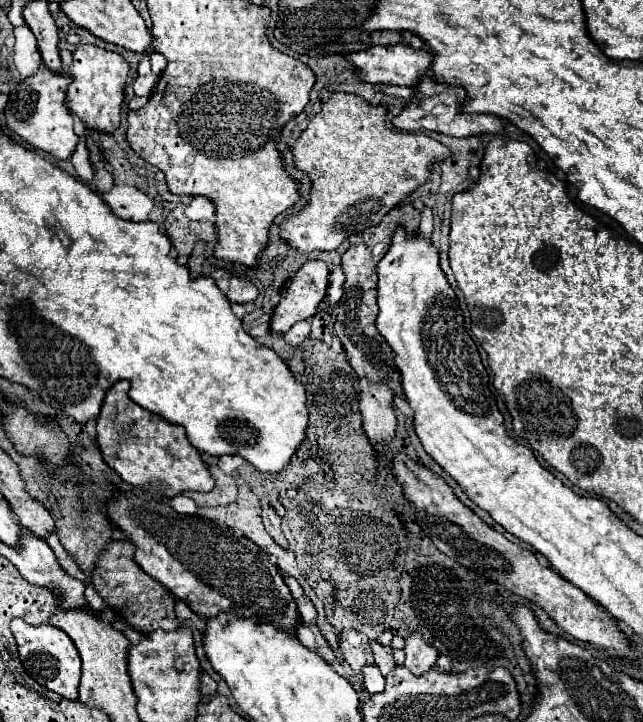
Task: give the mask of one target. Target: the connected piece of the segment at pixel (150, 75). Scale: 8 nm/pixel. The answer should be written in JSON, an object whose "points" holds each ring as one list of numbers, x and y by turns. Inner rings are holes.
{"points":[[144,56,140,66,138,66,138,75,134,80,134,92,136,92,136,96,148,96,152,92,152,88,156,86,156,82,158,82,158,76,150,70,148,56]]}

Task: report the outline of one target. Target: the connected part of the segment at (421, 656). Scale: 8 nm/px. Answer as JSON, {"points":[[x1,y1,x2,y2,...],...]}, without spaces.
{"points":[[410,632,406,636,404,652,406,652,404,666,408,670,412,670,414,674,422,674,428,668,432,668,438,658,438,650,432,644,426,644,426,640,422,640,422,636,418,636,418,632]]}

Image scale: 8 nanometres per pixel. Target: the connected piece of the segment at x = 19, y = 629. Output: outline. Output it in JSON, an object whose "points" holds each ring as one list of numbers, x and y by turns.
{"points":[[18,618,12,620,10,628,16,638,18,654,20,654,24,670,38,684,46,686,48,690,58,692,64,698,76,700,78,698,78,682,80,682,80,656,78,656,78,650,74,648,74,642,70,640,70,636,66,636,66,632,62,632,60,628,54,628,52,624,32,626]]}

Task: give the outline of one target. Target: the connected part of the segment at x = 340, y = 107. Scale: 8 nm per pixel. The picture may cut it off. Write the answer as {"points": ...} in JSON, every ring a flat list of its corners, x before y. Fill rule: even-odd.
{"points":[[332,94,328,104,310,120,308,128,300,134,292,146,294,162,300,170,306,170,312,180,310,202,296,216,290,216,280,226,280,236,300,252,312,250,336,250,350,234,360,234,368,226,376,226,384,214,398,206,418,186,426,184,432,176,432,166,450,158,450,148,417,132,388,128,388,106,370,104,354,94]]}

